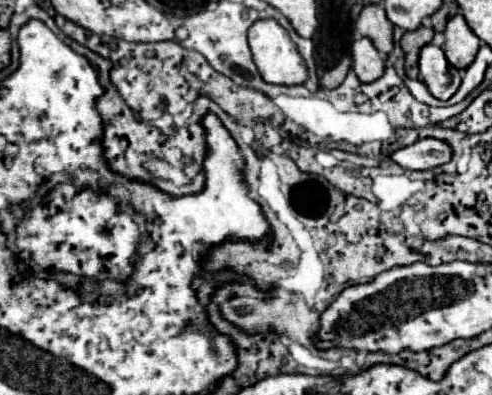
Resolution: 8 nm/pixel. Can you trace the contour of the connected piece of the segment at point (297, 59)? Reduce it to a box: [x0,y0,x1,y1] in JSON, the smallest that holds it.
[249,19,307,85]

